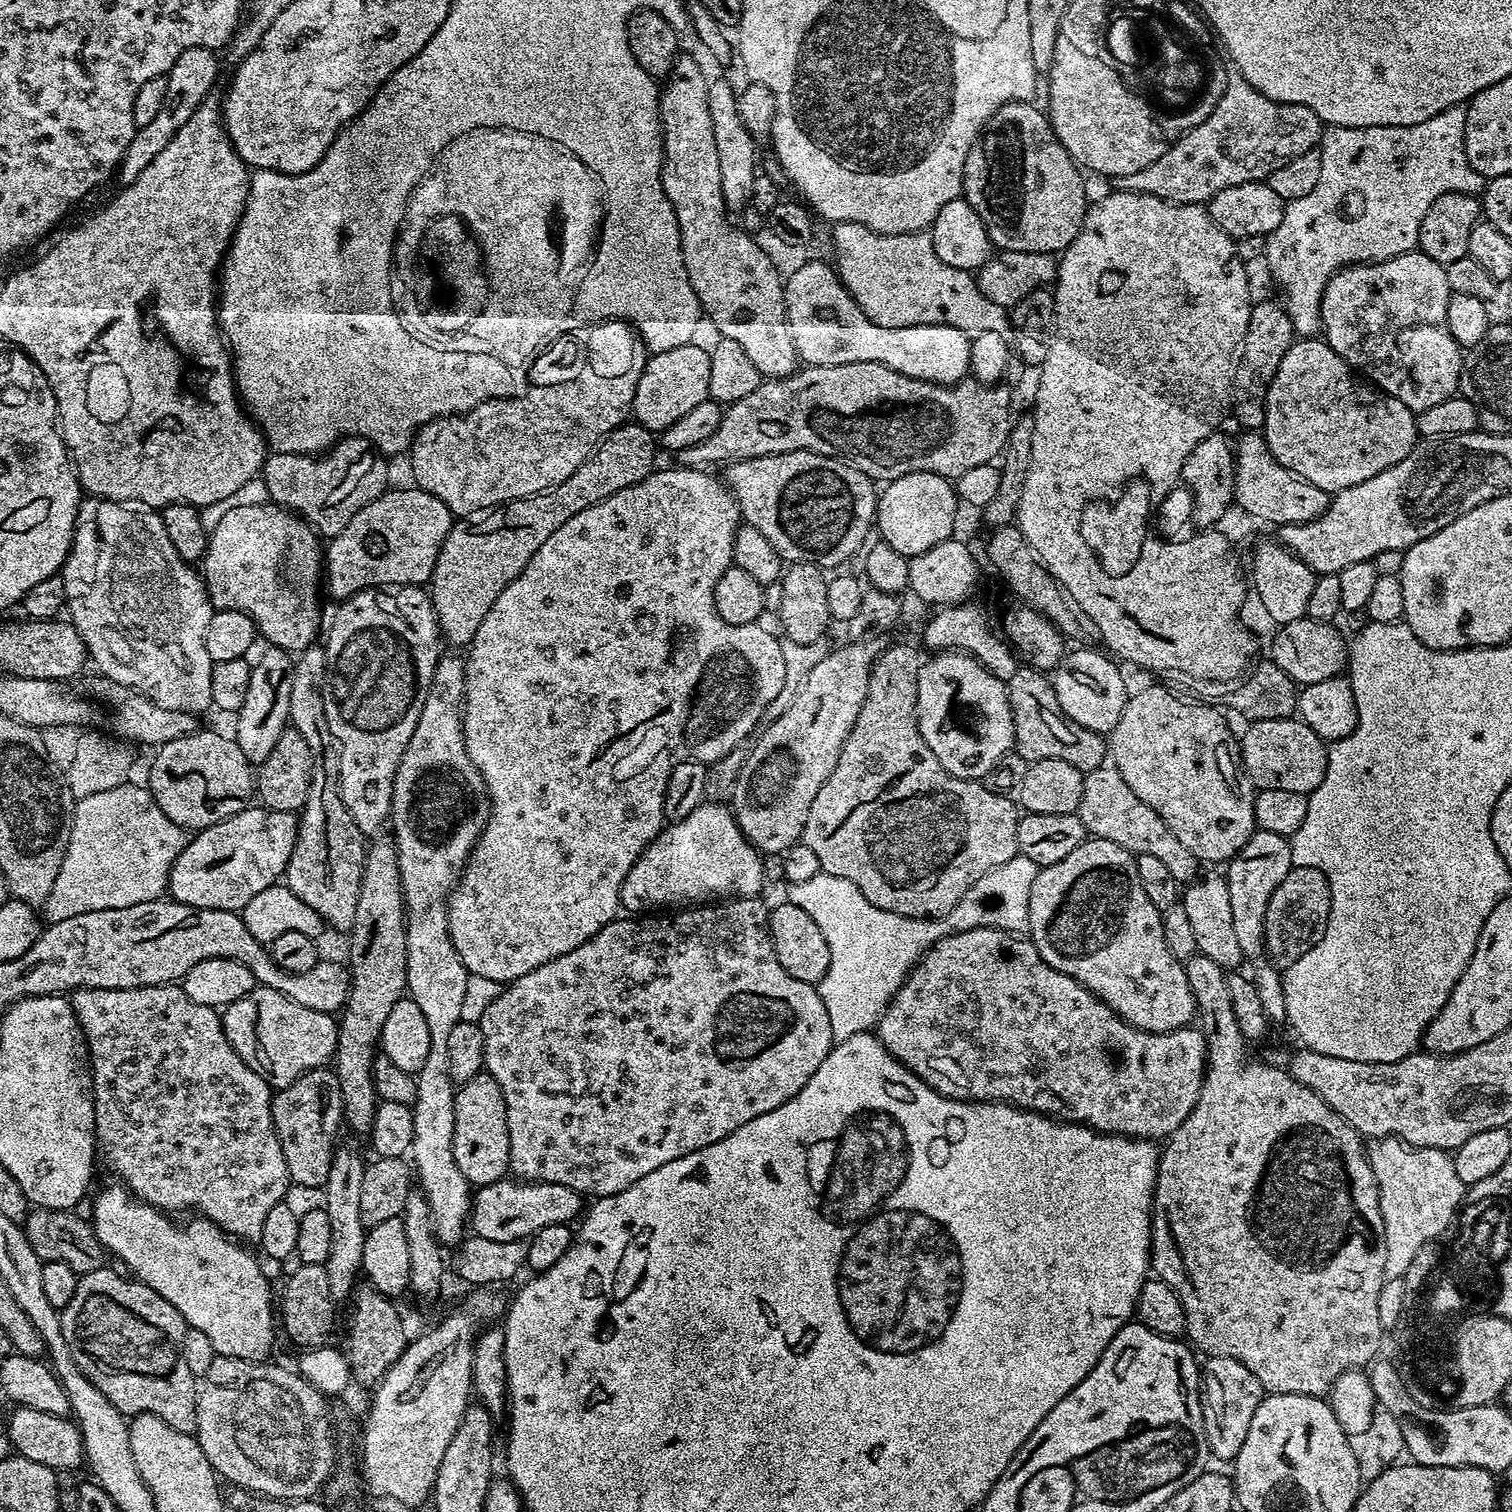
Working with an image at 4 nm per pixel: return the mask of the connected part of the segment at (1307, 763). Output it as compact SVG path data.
M1299 718L1253 720L1240 741L1240 763L1257 789L1294 790L1310 794L1322 782L1328 765L1329 745Z

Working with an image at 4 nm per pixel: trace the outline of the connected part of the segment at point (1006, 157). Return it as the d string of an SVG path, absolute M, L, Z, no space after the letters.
M1012 100L1009 104L1001 106L992 115L992 119L988 121L980 139L977 140L976 145L973 146L966 158L962 196L963 199L967 200L969 206L973 208L974 213L981 218L983 226L986 228L986 234L989 235L997 249L1005 252L1051 252L1053 254L1063 254L1070 246L1070 242L1074 242L1074 238L1078 238L1081 228L1084 227L1084 213L1090 207L1090 199L1088 200L1088 192L1084 189L1084 180L1080 177L1082 175L1081 169L1076 161L1070 158L1070 154L1064 149L1062 142L1058 142L1047 115L1041 109L1039 112L1034 105L1035 103L1027 100Z

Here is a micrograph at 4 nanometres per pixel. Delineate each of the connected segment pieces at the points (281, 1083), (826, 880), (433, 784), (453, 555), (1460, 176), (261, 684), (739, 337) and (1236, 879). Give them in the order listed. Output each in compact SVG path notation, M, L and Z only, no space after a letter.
M263 986L252 989L250 994L238 998L238 1002L227 1005L223 1009L224 1033L230 1038L230 1046L274 1090L290 1086L303 1072L325 1067L336 1054L336 1029L338 1020L331 1012L310 1010L306 1006L298 1006L298 1002L290 1002L286 994L278 994L278 990L270 990Z
M1017 854L1010 862L1002 862L990 874L982 874L962 898L958 906L939 920L919 920L902 914L878 910L846 878L819 872L806 882L788 884L787 903L802 906L830 946L830 970L819 982L820 997L830 1014L833 1041L839 1042L859 1032L875 1029L889 1000L920 957L937 944L942 936L965 932L971 928L1000 928L1003 932L1024 934L1030 922L1030 886L1034 886L1038 866L1030 858Z
M441 655L440 661L436 664L434 670L434 678L430 682L430 694L426 694L426 703L422 705L422 714L418 714L418 726L414 728L414 732L410 735L410 740L406 743L405 752L402 754L400 765L397 768L397 774L393 782L392 809L390 817L390 828L394 833L396 841L396 849L398 850L398 866L400 867L400 880L404 883L404 907L406 909L406 950L408 951L408 991L407 995L414 1002L418 1002L418 1007L422 1009L423 1016L426 1017L426 1027L430 1030L430 1054L426 1054L426 1062L422 1062L420 1069L414 1073L416 1082L416 1101L410 1105L414 1113L414 1142L412 1143L412 1151L410 1153L411 1163L414 1165L414 1176L418 1181L419 1191L423 1192L424 1197L428 1200L428 1205L432 1211L432 1224L436 1228L436 1236L440 1240L441 1245L451 1246L459 1245L460 1241L466 1236L466 1217L469 1215L472 1207L472 1198L474 1195L473 1189L470 1187L466 1177L462 1174L462 1170L458 1170L458 1162L454 1162L454 1102L456 1101L457 1089L450 1078L450 1066L446 1059L446 1045L448 1045L450 1030L454 1030L454 1026L458 1026L462 1014L462 998L466 994L466 982L470 973L466 970L466 966L462 962L462 958L458 954L458 950L454 950L454 942L448 933L448 897L453 888L456 886L457 880L460 879L464 865L468 862L468 855L472 852L472 848L478 842L478 838L482 834L482 830L488 821L488 791L484 788L484 779L474 762L470 762L470 754L466 754L466 742L464 741L464 660L461 657Z
M625 422L619 428L615 428L592 455L566 482L539 492L533 496L527 496L521 500L511 500L509 504L497 504L495 508L483 508L477 512L471 512L469 516L457 519L452 525L450 534L446 534L446 542L442 542L442 550L438 554L438 562L432 571L430 581L430 595L432 605L436 611L436 621L440 627L441 637L452 644L471 645L474 634L478 634L478 626L482 626L482 618L490 614L490 606L498 602L498 594L526 570L530 558L562 526L562 522L570 522L574 514L582 514L590 506L618 494L618 490L626 490L638 482L642 482L657 467L656 452L658 453L657 437L649 428L643 428L635 422Z
M1455 104L1446 110L1442 110L1442 114L1434 114L1434 118L1426 118L1426 122L1418 122L1418 126L1362 126L1361 128L1328 126L1321 131L1318 151L1322 158L1322 174L1314 185L1314 190L1310 190L1310 194L1306 194L1306 198L1298 198L1285 203L1282 222L1278 222L1278 230L1274 230L1266 237L1262 257L1263 263L1268 263L1268 272L1272 275L1273 282L1280 287L1281 297L1279 296L1279 299L1282 301L1284 313L1290 318L1293 333L1297 337L1312 338L1321 331L1322 294L1334 273L1350 264L1377 264L1380 260L1389 260L1407 252L1417 251L1420 243L1418 230L1422 226L1422 218L1426 218L1426 210L1430 210L1430 206L1434 206L1436 199L1442 198L1442 194L1447 192L1461 192L1462 194L1476 196L1483 189L1486 183L1485 177L1479 176L1474 170L1474 166L1470 166L1470 162L1466 158L1465 126L1466 107L1464 104Z
M265 647L265 652L254 660L250 670L250 686L246 689L246 699L236 720L234 739L236 744L246 754L248 763L258 766L266 762L270 750L278 743L278 738L289 727L290 721L290 686L292 685L292 670L294 660L287 652L280 648Z
M677 55L676 61L672 64L672 71L668 73L662 84L660 93L660 129L664 131L664 161L660 177L662 178L662 190L666 190L666 198L670 198L670 206L678 218L678 230L680 231L680 245L682 246L682 258L686 262L686 274L690 278L690 286L694 286L694 294L698 298L703 315L712 319L714 327L720 331L719 335L726 340L738 342L742 350L746 350L746 355L750 357L750 362L758 366L761 377L779 378L790 376L798 368L798 357L794 342L790 338L790 330L787 328L787 312L784 309L784 284L782 277L775 268L774 263L766 256L761 246L758 246L755 235L749 234L743 227L732 225L733 217L728 210L728 203L722 198L722 173L718 166L718 146L714 143L714 122L710 120L710 102L708 101L709 77L704 77L704 72L700 69L700 64L692 56Z
M1259 830L1253 832L1246 846L1242 846L1242 850L1238 850L1238 854L1227 861L1226 879L1230 890L1230 915L1234 922L1234 935L1247 963L1260 964L1264 960L1266 910L1270 906L1274 890L1278 890L1278 886L1293 866L1289 837Z

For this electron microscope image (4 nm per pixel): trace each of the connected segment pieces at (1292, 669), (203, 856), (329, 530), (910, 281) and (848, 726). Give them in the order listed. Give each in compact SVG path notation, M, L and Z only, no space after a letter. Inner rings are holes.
M1295 620L1279 625L1272 636L1270 659L1297 685L1323 682L1341 675L1348 667L1349 645L1346 636L1336 629L1335 623L1326 620Z
M249 806L209 828L199 829L178 854L168 875L167 895L195 908L239 913L257 894L277 883L287 873L290 854L296 845L298 816L294 812L271 812L263 806Z
M346 436L320 455L272 452L264 458L262 477L271 503L295 512L321 537L331 538L339 534L362 506L374 502L389 487L387 463L366 438Z
M842 222L833 227L832 248L836 251L834 268L839 273L841 283L853 296L868 319L880 327L908 327L919 324L945 324L957 327L967 334L994 331L1005 334L1010 328L1009 313L986 298L976 285L973 273L955 269L947 265L944 256L938 251L935 239L928 237L927 231L910 234L878 234L858 222Z
M873 635L873 640L856 638L850 642L853 644L844 644L841 648L826 653L805 674L800 689L793 694L792 701L781 710L780 717L764 733L761 731L755 737L756 744L751 745L749 757L738 774L730 801L730 811L736 818L736 825L757 852L785 853L795 844L801 843L810 805L814 803L818 790L822 790L822 782L826 782L834 766L838 766L838 754L842 754L842 746L850 730L854 730L854 722L858 722L862 702L866 702L872 667L886 647L886 641L880 636L883 635Z

